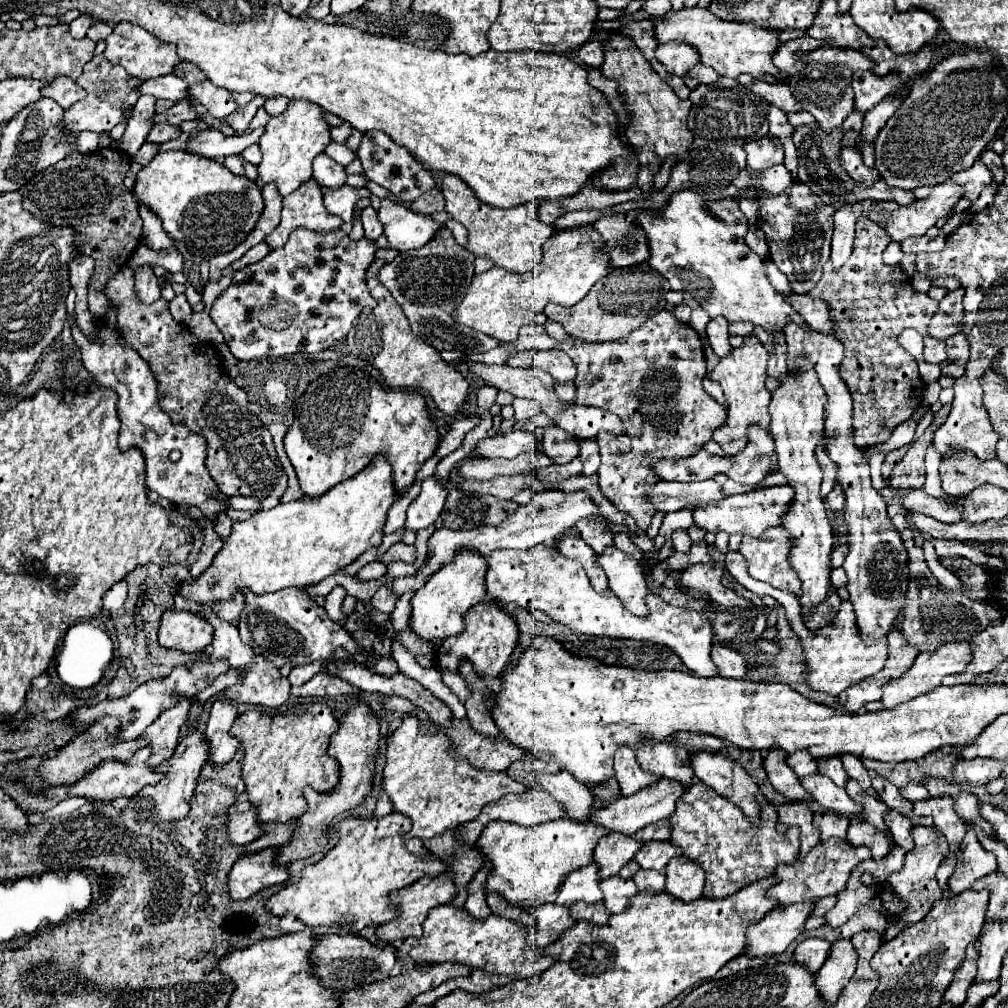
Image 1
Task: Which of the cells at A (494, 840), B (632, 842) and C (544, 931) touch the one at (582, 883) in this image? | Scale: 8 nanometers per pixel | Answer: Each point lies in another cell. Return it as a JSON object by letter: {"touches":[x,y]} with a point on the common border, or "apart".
{"A":{"touches":[567,876]},"B":{"touches":[599,869]},"C":{"touches":[561,904]}}

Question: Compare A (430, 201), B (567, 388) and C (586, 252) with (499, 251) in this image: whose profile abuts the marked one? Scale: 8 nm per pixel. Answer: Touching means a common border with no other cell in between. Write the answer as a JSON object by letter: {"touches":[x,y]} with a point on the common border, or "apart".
{"A":{"touches":[443,197]},"B":"apart","C":{"touches":[511,270]}}

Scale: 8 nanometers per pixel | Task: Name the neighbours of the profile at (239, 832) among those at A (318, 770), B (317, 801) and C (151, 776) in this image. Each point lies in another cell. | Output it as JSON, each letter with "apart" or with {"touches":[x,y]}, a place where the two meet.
{"A":{"touches":[257,811]},"B":"apart","C":"apart"}

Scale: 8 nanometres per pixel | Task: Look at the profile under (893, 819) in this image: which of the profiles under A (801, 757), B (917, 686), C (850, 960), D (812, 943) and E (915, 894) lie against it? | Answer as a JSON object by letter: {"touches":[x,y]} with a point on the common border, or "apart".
{"A":"apart","B":"apart","C":"apart","D":"apart","E":{"touches":[912,838]}}

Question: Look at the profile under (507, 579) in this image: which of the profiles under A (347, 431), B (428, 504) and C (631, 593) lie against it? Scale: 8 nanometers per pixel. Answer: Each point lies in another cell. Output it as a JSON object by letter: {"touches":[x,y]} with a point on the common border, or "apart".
{"A":"apart","B":"apart","C":{"touches":[627,608]}}

